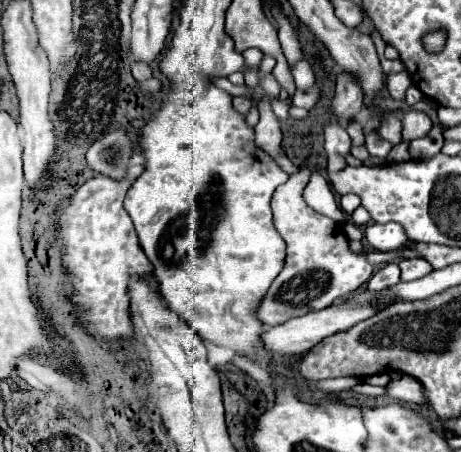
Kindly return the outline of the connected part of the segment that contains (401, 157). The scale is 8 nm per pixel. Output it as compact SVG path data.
M399 142L397 146L393 146L391 152L389 152L389 156L387 156L387 160L389 162L407 162L407 160L411 160L411 156L409 156L409 144L407 142Z

